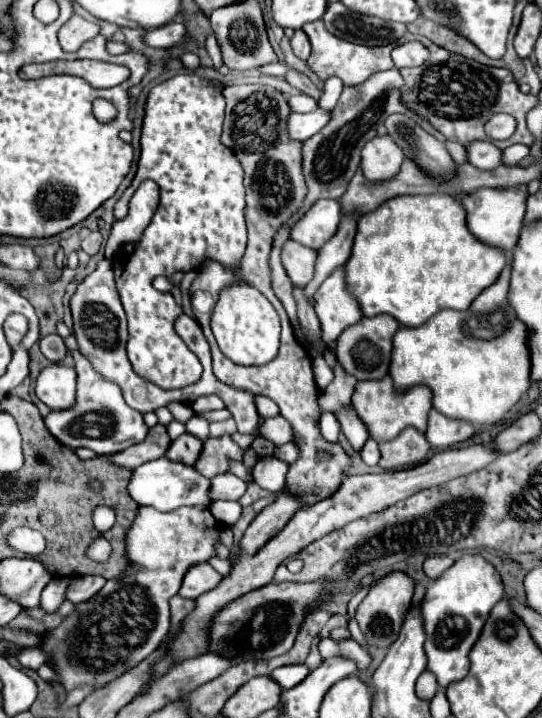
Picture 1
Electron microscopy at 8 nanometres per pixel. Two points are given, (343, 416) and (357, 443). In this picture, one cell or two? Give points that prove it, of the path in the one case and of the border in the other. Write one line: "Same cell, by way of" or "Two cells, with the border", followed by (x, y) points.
Same cell, by way of (351, 430)

